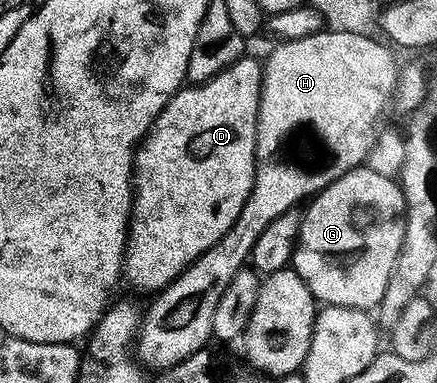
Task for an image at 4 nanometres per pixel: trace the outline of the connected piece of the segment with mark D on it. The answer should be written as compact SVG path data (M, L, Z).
M243 57L230 63L220 73L197 85L183 86L182 90L174 94L164 105L164 109L156 117L146 133L146 138L138 144L134 156L134 203L130 206L130 229L126 237L126 257L122 260L121 278L134 291L150 291L157 293L163 291L187 267L198 260L205 251L212 249L228 229L240 217L240 209L244 209L244 201L254 188L254 160L256 159L256 145L258 144L258 102L262 96L262 63L259 60Z

